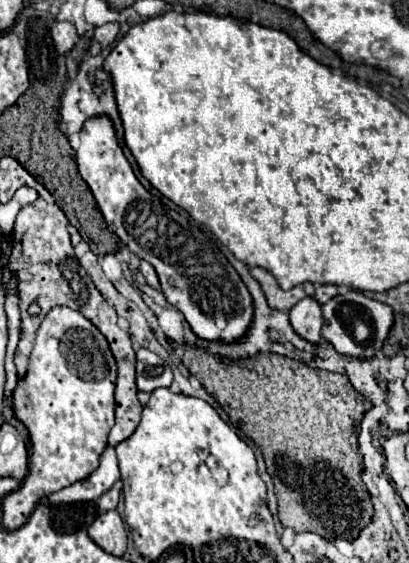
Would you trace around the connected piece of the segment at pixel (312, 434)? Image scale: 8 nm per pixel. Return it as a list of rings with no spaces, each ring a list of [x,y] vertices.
[[[174,346],[174,348],[182,348],[184,352],[180,352],[180,362],[190,370],[192,376],[196,376],[200,380],[200,384],[206,388],[206,392],[210,396],[216,398],[216,402],[226,410],[226,414],[230,416],[230,422],[240,422],[240,428],[244,430],[244,434],[248,438],[252,438],[260,450],[262,450],[262,456],[264,456],[264,462],[266,462],[266,470],[268,474],[272,476],[274,480],[274,490],[276,490],[276,498],[278,498],[278,518],[280,522],[286,526],[286,528],[292,528],[294,532],[318,532],[320,536],[328,538],[328,540],[334,540],[334,538],[348,538],[348,540],[354,540],[360,530],[370,522],[370,516],[372,516],[372,502],[370,502],[370,496],[368,496],[368,490],[360,478],[360,472],[362,472],[362,456],[358,454],[358,424],[362,422],[362,416],[364,412],[370,408],[370,404],[350,386],[348,378],[342,376],[342,374],[332,374],[332,372],[326,372],[326,370],[318,370],[318,368],[312,368],[312,366],[306,366],[304,362],[300,360],[292,360],[292,358],[286,358],[286,356],[278,356],[278,354],[256,354],[252,358],[244,358],[244,360],[228,360],[228,358],[222,358],[222,356],[212,356],[196,346]]]

